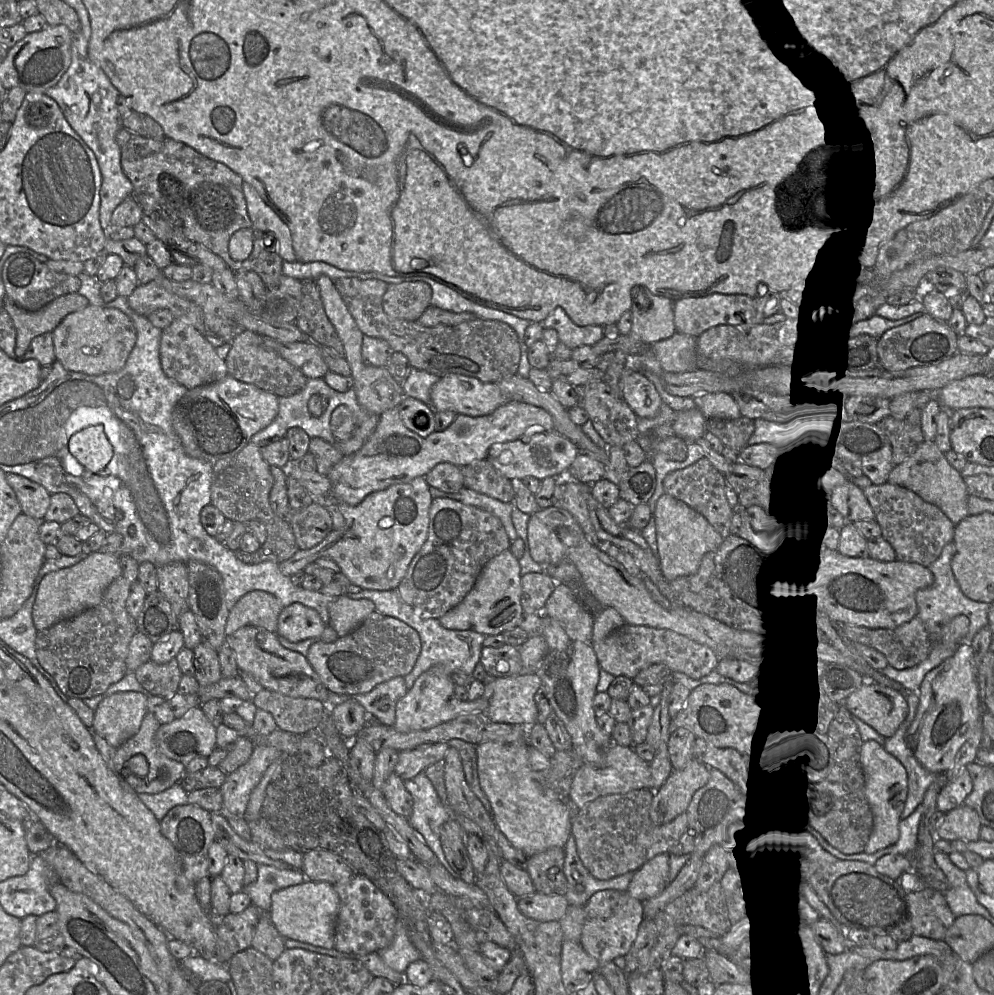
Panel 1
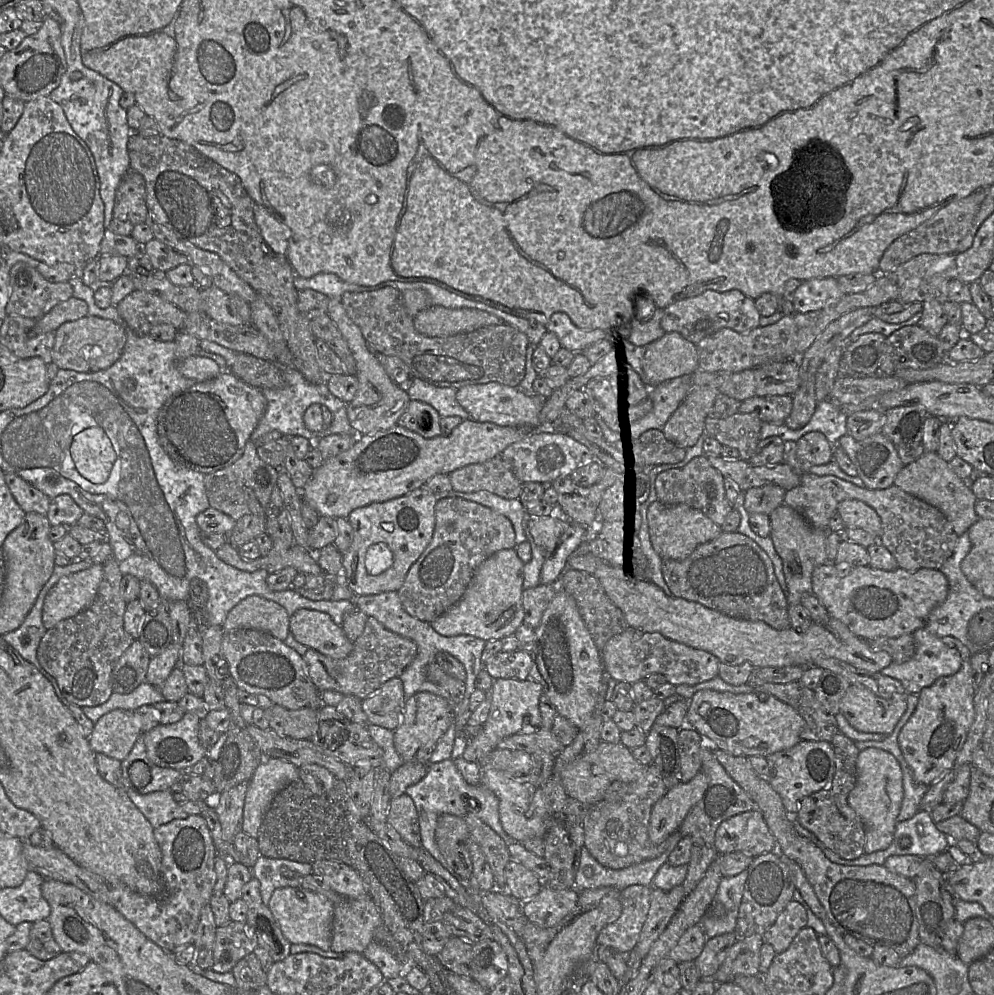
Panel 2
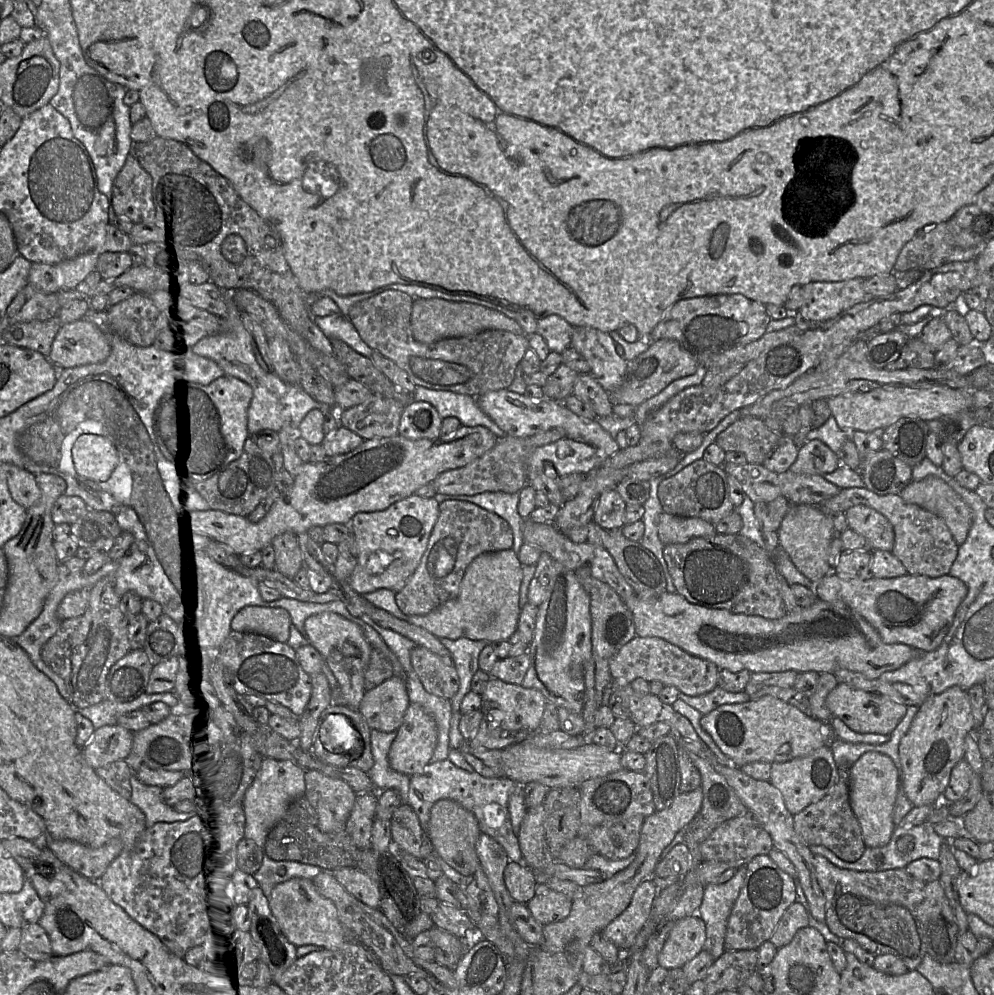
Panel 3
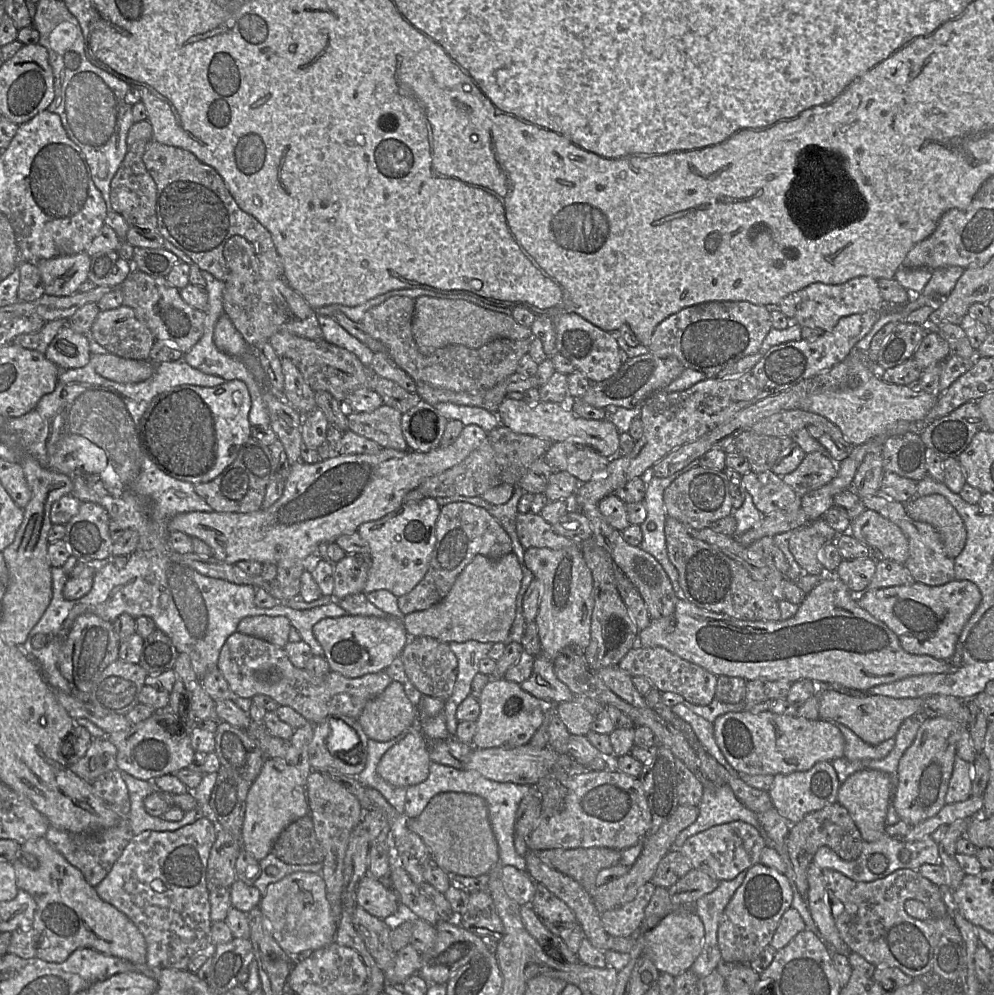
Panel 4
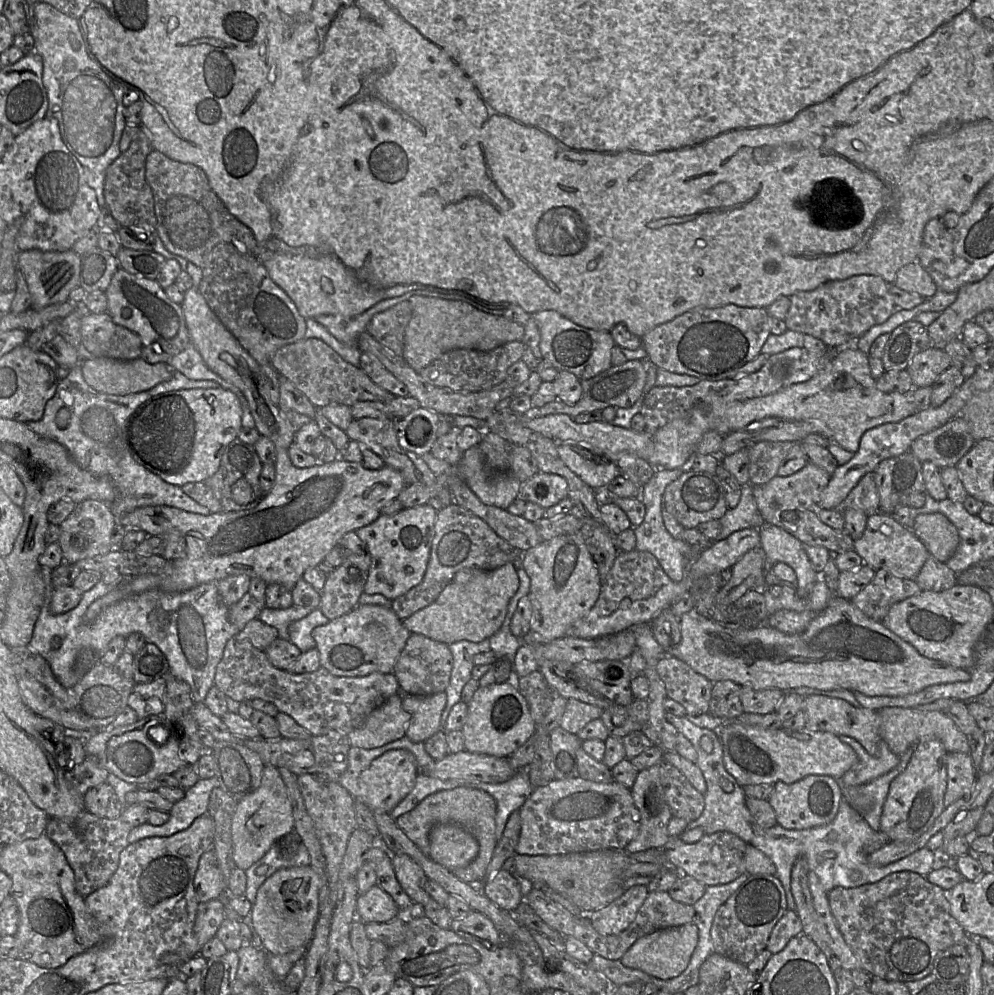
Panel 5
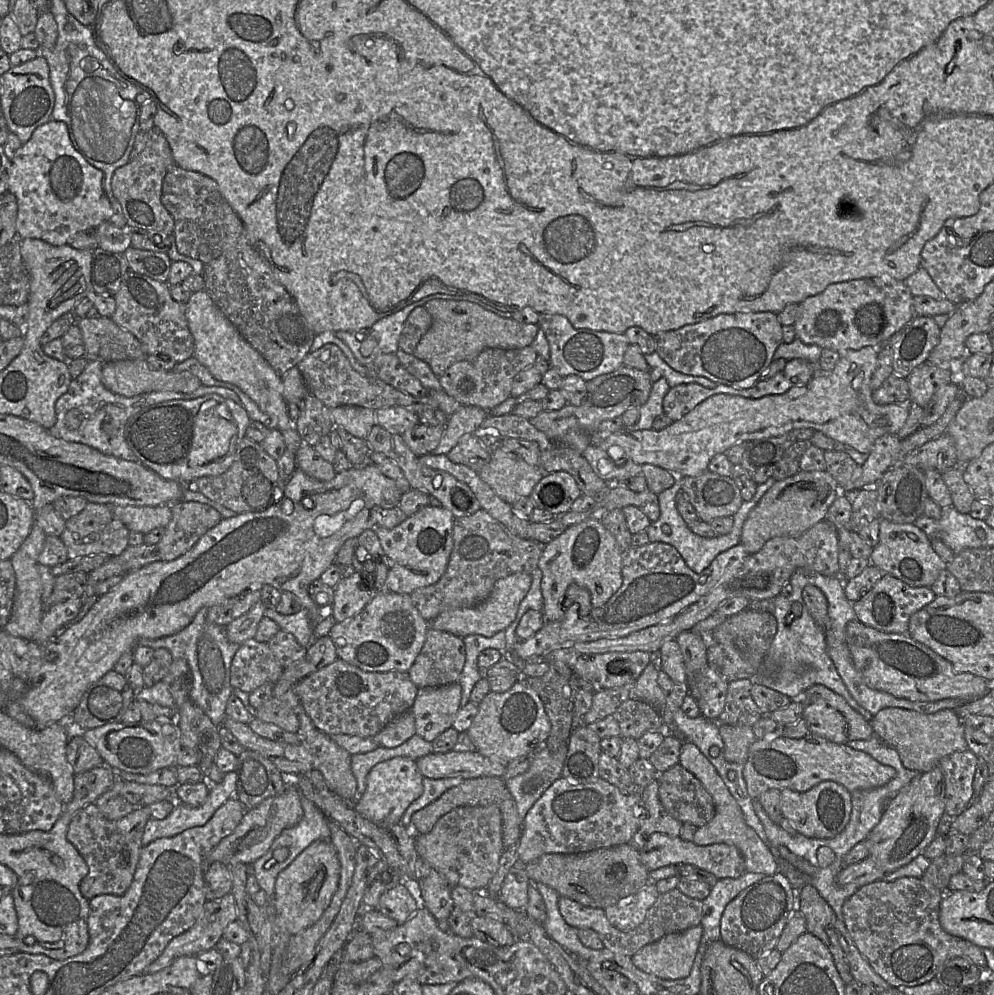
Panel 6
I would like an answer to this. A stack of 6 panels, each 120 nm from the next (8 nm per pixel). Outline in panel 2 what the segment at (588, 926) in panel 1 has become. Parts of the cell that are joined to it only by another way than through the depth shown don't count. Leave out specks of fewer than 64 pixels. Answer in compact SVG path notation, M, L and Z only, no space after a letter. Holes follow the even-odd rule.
M631 885L620 890L622 911L619 918L606 925L598 934L597 945L605 945L618 952L630 952L639 939L643 925L647 919L652 893L651 886Z

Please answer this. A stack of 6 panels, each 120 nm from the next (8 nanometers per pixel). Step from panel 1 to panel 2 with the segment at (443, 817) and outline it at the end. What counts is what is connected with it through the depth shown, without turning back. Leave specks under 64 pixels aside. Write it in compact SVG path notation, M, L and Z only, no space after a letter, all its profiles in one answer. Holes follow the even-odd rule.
M451 758L428 764L426 775L417 783L407 787L405 794L413 800L417 810L422 847L453 877L457 877L462 885L467 885L468 880L463 879L449 866L435 840L436 824L440 815L453 814L463 818L469 812L475 813L477 817L490 826L503 839L506 845L516 843L502 827L499 816L499 799L495 793L482 784L471 785L467 783Z

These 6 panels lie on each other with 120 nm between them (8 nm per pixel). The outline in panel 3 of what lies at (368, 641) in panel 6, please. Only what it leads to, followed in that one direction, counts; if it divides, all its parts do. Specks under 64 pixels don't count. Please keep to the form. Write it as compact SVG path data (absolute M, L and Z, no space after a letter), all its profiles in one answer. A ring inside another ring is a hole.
M334 612L311 615L305 620L304 627L309 644L320 652L337 679L343 695L343 704L358 709L366 693L364 673L372 651L372 646L366 640L361 627Z

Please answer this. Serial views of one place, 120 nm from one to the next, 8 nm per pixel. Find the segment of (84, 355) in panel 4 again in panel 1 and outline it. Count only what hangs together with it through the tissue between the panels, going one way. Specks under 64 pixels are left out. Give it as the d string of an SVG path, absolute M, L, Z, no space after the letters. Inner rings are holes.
M88 305L68 314L52 332L55 357L70 371L101 375L120 371L136 343L133 321L117 308Z

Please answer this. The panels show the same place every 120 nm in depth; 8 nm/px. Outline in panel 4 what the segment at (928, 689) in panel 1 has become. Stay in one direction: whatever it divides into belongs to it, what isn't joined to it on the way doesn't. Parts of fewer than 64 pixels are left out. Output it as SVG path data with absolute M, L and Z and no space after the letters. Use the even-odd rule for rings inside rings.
M933 716L923 719L911 746L905 751L898 764L898 786L893 804L900 820L914 826L936 815L946 804L945 797L952 776L957 754L957 742L968 723L945 716Z

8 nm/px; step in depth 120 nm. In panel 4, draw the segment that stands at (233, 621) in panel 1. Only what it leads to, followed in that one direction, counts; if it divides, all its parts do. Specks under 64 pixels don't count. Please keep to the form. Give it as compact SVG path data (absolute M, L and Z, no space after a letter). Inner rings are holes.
M249 616L243 618L237 626L238 632L260 638L280 648L284 648L289 642L290 629L291 623L284 616Z

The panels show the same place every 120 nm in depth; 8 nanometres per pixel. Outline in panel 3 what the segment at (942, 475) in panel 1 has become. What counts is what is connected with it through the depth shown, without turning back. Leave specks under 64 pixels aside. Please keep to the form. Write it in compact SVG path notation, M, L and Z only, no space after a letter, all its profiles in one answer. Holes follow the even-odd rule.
M935 476L912 480L900 495L906 503L916 504L942 518L959 546L966 541L972 511L944 480Z

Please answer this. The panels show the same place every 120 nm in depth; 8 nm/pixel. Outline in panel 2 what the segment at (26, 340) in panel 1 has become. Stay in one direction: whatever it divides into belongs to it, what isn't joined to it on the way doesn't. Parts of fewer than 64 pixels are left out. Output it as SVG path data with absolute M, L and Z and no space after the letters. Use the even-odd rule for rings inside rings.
M72 296L54 306L48 313L36 319L35 326L28 332L28 337L55 332L63 323L75 321L88 315L86 301Z

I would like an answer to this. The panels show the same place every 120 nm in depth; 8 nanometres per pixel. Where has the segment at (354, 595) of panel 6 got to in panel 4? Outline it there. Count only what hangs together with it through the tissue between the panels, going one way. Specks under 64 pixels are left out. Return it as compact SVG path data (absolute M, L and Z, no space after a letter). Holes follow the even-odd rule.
M347 554L334 564L333 599L340 601L352 594L364 592L368 571L371 567L370 554Z

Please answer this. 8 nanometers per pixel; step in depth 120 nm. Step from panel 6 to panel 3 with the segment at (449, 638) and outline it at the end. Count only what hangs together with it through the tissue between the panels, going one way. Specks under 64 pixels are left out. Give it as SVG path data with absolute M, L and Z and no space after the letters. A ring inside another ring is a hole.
M415 645L410 659L427 692L449 700L455 696L460 679L451 656L441 657L423 646Z

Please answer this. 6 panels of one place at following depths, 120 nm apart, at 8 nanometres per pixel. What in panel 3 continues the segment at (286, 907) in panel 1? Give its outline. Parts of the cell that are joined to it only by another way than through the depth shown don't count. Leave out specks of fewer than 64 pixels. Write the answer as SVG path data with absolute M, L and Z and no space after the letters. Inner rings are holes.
M292 878L276 885L271 892L269 905L281 931L296 947L317 945L337 950L346 944L346 928L339 920L336 906L317 891L312 880Z

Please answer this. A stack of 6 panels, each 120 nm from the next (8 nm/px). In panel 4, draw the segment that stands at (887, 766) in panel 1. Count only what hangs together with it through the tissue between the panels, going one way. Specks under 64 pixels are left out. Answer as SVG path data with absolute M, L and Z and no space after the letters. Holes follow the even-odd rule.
M864 769L857 771L840 785L837 802L847 809L864 841L873 842L886 834L886 816L890 793L890 776L880 770Z

